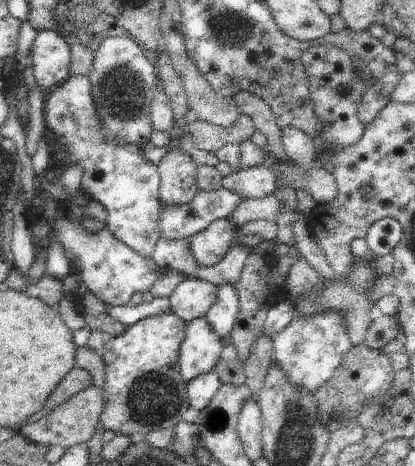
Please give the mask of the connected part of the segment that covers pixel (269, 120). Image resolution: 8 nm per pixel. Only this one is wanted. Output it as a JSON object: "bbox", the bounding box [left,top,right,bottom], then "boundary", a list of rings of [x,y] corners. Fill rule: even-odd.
{"bbox":[234,91,292,163],"boundary":[[[240,91],[234,98],[242,115],[248,116],[256,129],[267,136],[267,147],[280,161],[292,163],[286,156],[282,141],[281,131],[277,118],[269,104],[259,96],[249,92]]]}

